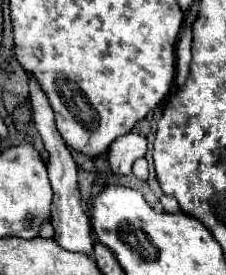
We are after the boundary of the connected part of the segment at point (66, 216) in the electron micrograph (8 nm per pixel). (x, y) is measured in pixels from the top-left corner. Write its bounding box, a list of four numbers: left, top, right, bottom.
[30,77,92,253]

